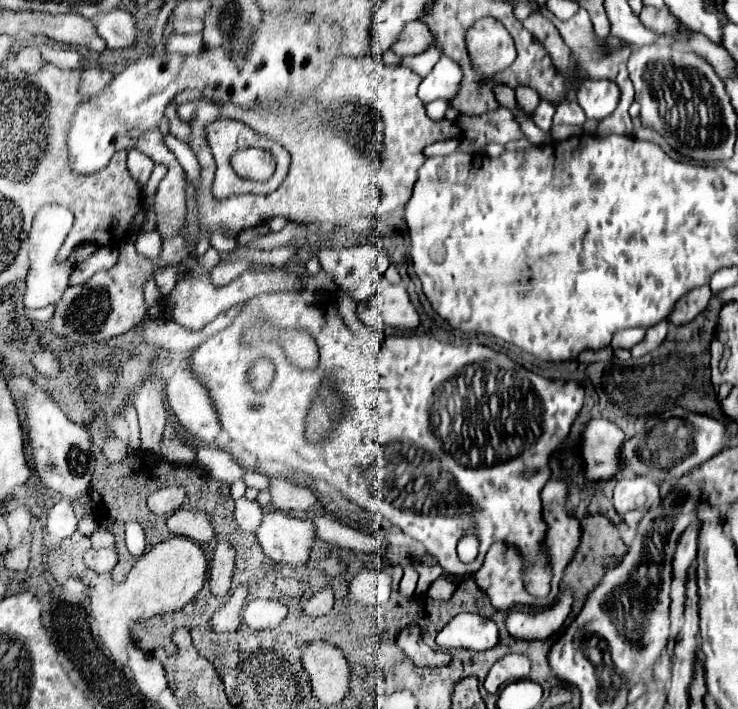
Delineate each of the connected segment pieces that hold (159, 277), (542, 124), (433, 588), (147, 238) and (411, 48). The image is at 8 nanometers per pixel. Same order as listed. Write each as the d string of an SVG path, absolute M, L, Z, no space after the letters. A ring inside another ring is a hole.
M167 266L162 270L157 270L154 279L162 297L166 297L176 285L176 268Z
M542 101L536 109L534 109L534 123L542 129L542 131L550 131L552 125L552 117L554 117L554 105L548 101Z
M440 577L440 579L436 579L436 581L430 585L428 597L432 597L432 599L442 599L442 601L444 601L444 599L450 599L450 597L452 597L454 589L456 589L454 581L450 581L448 577Z
M142 231L142 233L136 237L136 243L134 243L136 251L138 251L140 255L148 257L150 261L158 258L161 246L162 239L156 231Z
M416 21L408 23L398 39L398 43L392 47L394 53L398 55L418 55L432 47L432 33L428 31L428 25Z

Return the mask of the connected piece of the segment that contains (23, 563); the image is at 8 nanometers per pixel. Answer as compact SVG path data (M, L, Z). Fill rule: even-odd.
M22 545L22 547L16 547L12 551L8 551L4 555L4 565L12 571L26 571L28 569L28 561L30 561L30 553L28 553L28 547Z

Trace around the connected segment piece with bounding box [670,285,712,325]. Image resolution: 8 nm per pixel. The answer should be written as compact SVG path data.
M702 285L700 289L692 289L688 297L680 299L680 305L676 305L676 313L672 313L670 321L672 325L684 325L690 323L698 313L702 313L712 297L712 291L708 285Z

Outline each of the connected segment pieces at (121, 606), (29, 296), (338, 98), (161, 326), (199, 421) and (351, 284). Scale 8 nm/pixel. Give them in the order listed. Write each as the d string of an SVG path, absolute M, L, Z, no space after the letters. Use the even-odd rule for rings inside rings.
M170 537L168 541L158 543L138 559L124 583L116 583L110 573L98 575L92 587L90 609L92 609L92 617L96 619L102 631L102 638L100 635L98 643L110 649L112 659L116 663L126 663L128 645L134 643L132 627L136 623L152 619L156 615L178 611L198 595L198 591L204 587L206 577L190 577L196 559L200 559L200 563L204 563L206 559L204 551L200 549L200 545L196 545L196 541L188 537ZM160 569L164 577L160 577Z
M44 205L36 213L32 229L30 229L30 239L28 239L30 241L30 249L28 249L30 273L28 273L28 279L26 279L26 291L24 291L24 299L22 299L24 307L52 305L64 295L64 289L70 285L68 283L70 265L68 265L68 261L58 263L56 255L58 255L58 249L62 247L68 231L72 229L72 225L74 225L74 215L72 215L72 211L68 207Z
M370 55L338 57L324 81L316 95L294 111L262 115L260 109L244 109L232 103L220 105L206 99L178 105L178 117L192 127L190 147L202 167L202 187L196 193L200 229L226 233L220 229L220 225L226 225L234 233L240 233L272 217L286 217L304 225L346 225L358 217L392 213L396 207L406 205L412 195L416 173L426 161L422 155L424 147L442 139L460 137L462 133L454 121L432 121L426 115L424 103L416 95L422 77L408 67L388 67L382 59ZM226 117L238 119L256 133L278 141L292 155L288 177L274 193L241 194L226 199L212 195L216 163L206 141L206 127Z
M232 307L232 309L224 311L220 317L216 317L210 325L206 325L200 331L184 329L182 325L178 325L174 321L148 319L142 325L142 337L146 343L150 343L158 349L166 349L170 353L186 353L186 351L196 349L200 343L204 343L208 337L212 337L220 329L224 329L226 323L230 323L232 317L236 317L238 311L240 311L240 307Z
M182 363L168 381L166 399L180 425L186 427L194 437L204 443L212 443L216 439L222 427L216 417L214 405L204 385L196 381L186 363Z
M360 245L360 247L350 247L350 249L322 249L316 251L322 271L328 273L340 289L344 289L356 303L370 299L380 291L380 279L384 277L390 261L386 255L384 247L376 245Z

